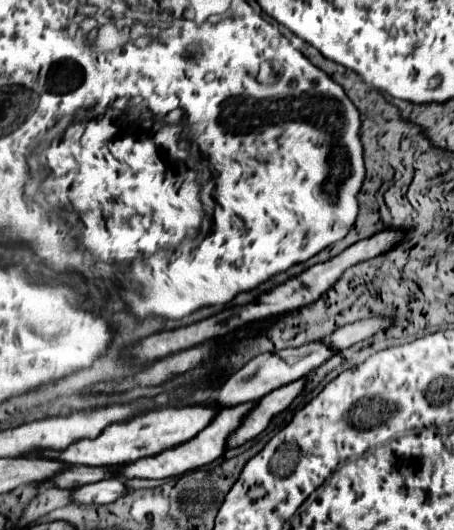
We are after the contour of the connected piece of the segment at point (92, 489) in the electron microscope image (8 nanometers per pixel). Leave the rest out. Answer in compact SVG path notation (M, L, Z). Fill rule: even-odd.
M103 479L99 483L83 485L73 493L75 503L113 503L115 499L123 497L127 493L127 487L121 479Z

